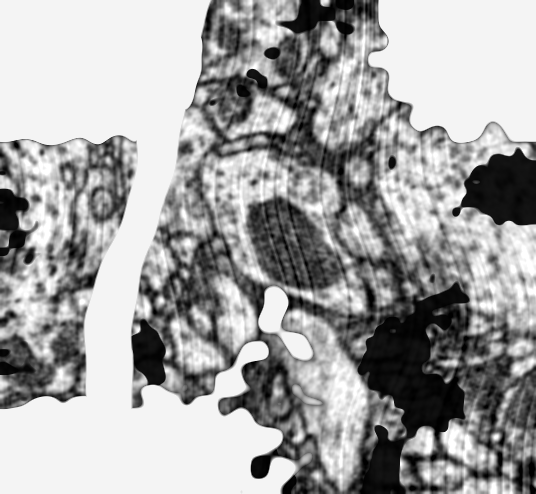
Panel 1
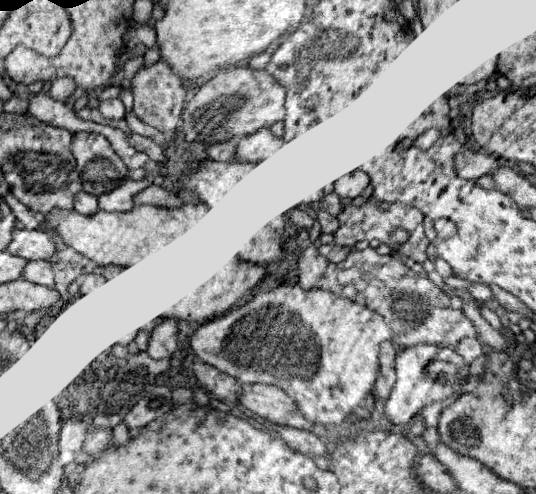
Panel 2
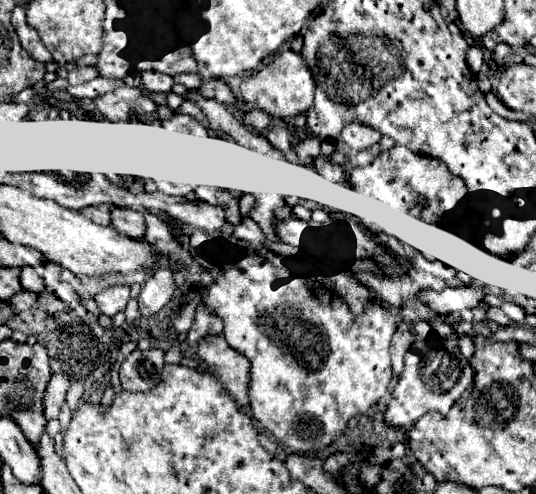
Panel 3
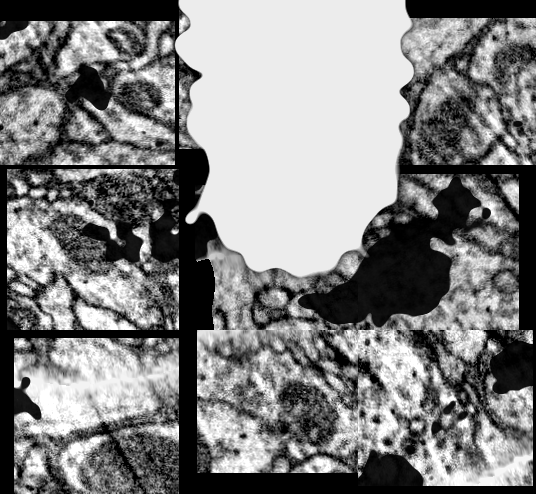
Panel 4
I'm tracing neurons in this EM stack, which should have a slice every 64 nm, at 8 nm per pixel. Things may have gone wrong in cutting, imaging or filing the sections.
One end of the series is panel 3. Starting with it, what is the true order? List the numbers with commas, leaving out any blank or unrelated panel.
3, 1, 2, 4

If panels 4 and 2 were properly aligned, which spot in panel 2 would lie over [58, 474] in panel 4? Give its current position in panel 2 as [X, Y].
[187, 353]

